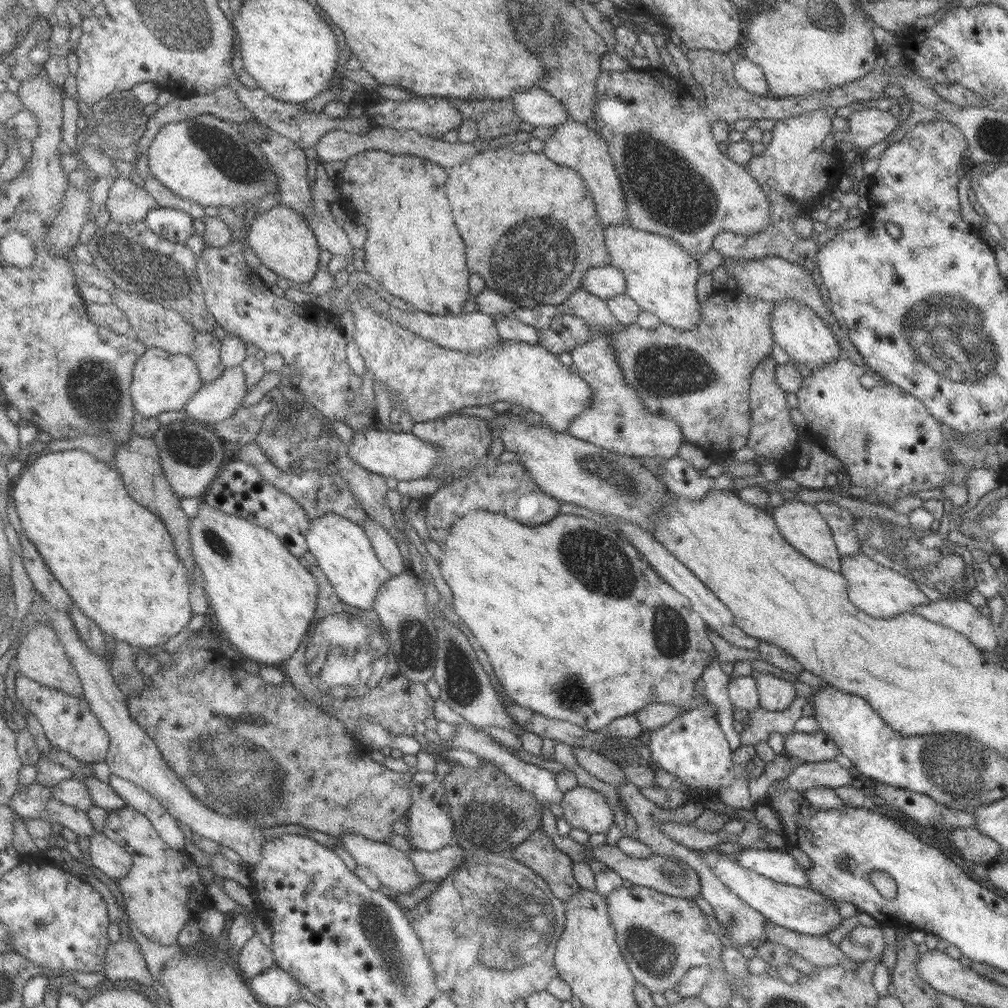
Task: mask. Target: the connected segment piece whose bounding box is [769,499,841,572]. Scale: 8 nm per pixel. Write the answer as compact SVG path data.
M794 499L784 502L780 506L771 507L769 511L778 526L780 535L786 539L786 542L790 546L793 546L800 554L806 556L806 558L814 561L814 564L840 572L841 554L836 548L830 526L815 506Z

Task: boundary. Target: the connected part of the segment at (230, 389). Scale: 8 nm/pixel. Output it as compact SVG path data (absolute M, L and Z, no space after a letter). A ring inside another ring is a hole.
M242 366L226 369L217 381L205 383L201 392L185 408L189 418L211 426L234 418L246 404L248 378Z

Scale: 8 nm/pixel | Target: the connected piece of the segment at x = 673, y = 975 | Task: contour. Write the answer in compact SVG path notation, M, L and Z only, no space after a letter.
M638 885L612 889L605 899L612 927L616 931L616 943L620 946L629 970L635 981L651 990L651 993L675 990L688 970L702 965L712 965L727 944L727 941L718 939L718 936L712 932L706 916L694 899L677 897Z

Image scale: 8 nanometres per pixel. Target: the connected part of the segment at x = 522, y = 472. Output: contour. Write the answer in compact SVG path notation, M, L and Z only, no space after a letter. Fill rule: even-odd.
M459 413L444 415L431 421L414 423L411 432L422 440L434 443L434 448L440 452L438 465L428 478L438 478L442 480L442 485L432 497L425 500L425 522L429 538L438 544L448 534L448 528L452 528L471 511L503 513L507 518L524 525L546 524L561 514L561 503L542 492L520 463L502 464L498 458L488 457L493 436L486 420Z

